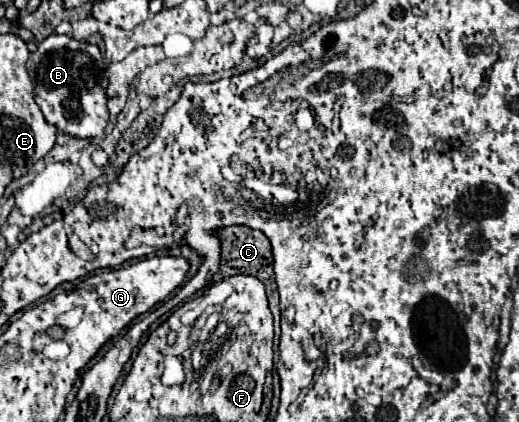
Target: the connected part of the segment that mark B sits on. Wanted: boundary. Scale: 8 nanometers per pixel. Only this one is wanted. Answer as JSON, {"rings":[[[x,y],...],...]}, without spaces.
{"rings":[[[48,35],[28,59],[28,75],[34,83],[34,99],[48,123],[72,137],[102,137],[108,125],[106,87],[108,77],[102,69],[102,55],[96,45],[76,41],[70,35]]]}

